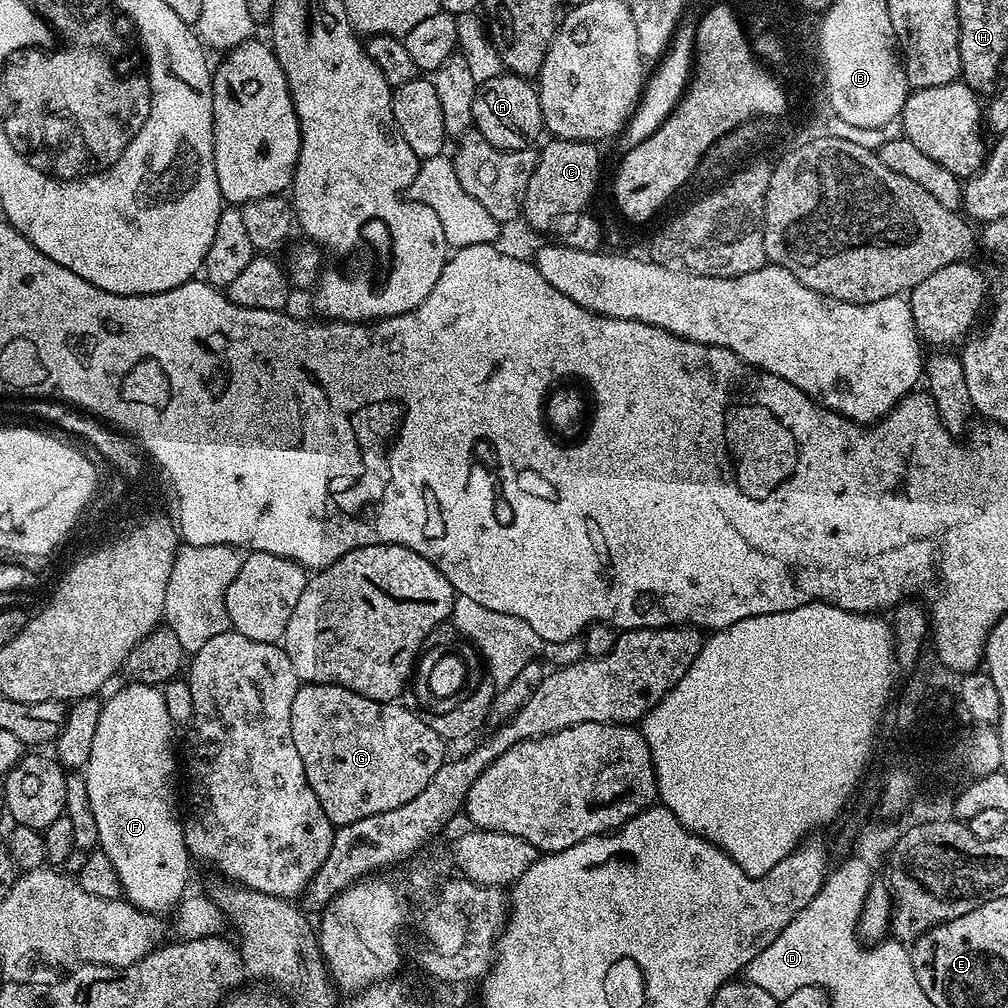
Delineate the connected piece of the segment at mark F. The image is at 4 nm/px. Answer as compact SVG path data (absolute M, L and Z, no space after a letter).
M135 682L125 683L125 688L120 688L107 701L100 705L100 717L98 726L94 730L94 747L90 749L90 762L82 770L86 782L86 794L90 794L90 810L94 810L94 823L98 825L99 851L110 858L110 862L116 871L116 881L123 899L133 904L135 908L143 908L145 911L158 912L158 909L171 909L185 895L184 887L188 884L188 863L190 857L188 847L184 841L184 826L182 816L176 813L176 752L172 749L172 731L174 725L170 718L170 710L166 710L164 693L157 685L138 684Z

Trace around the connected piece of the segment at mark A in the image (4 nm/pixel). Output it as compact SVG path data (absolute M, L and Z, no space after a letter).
M515 73L501 74L477 87L474 96L473 127L496 149L517 152L529 148L544 132L544 115L537 87Z

